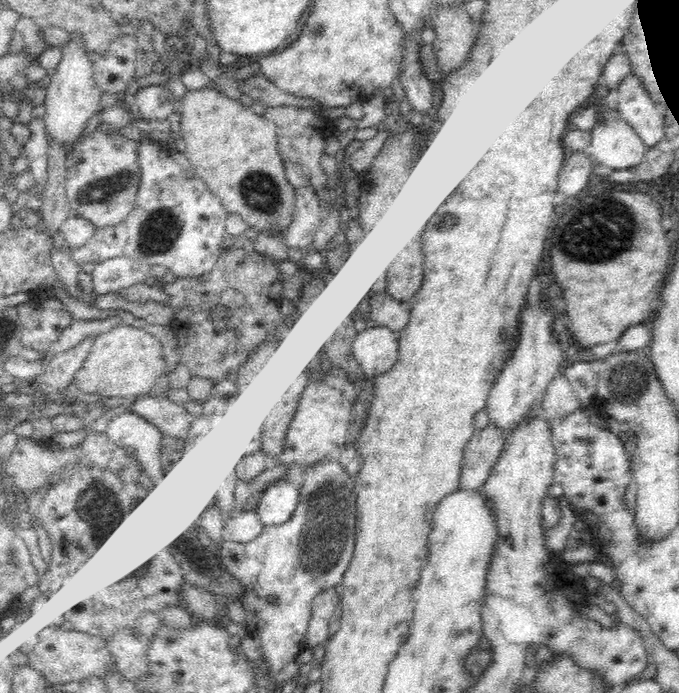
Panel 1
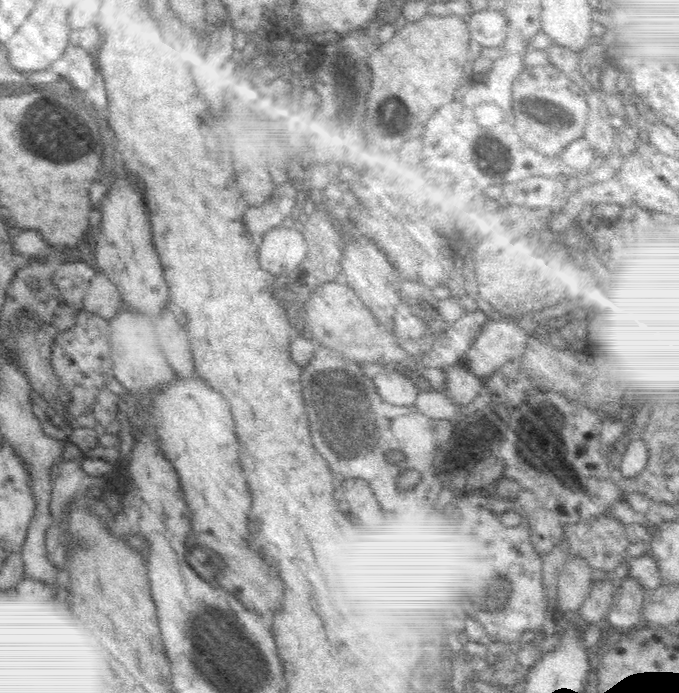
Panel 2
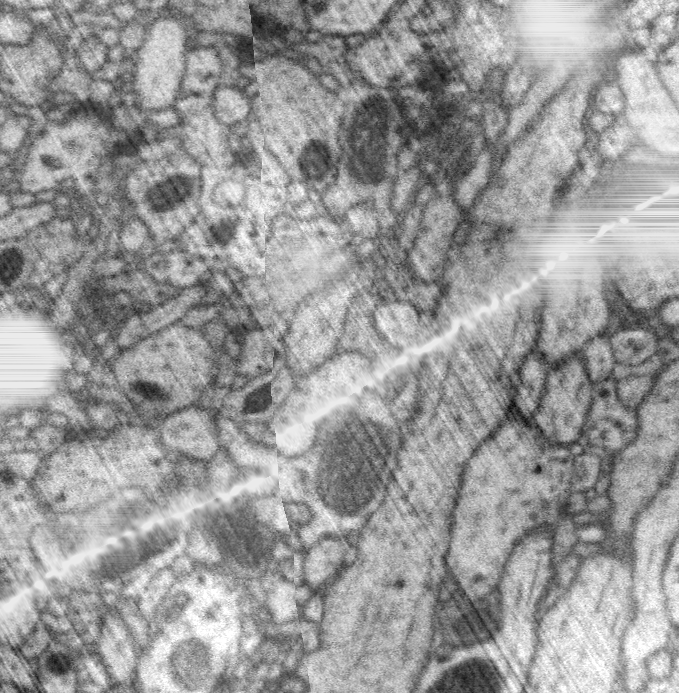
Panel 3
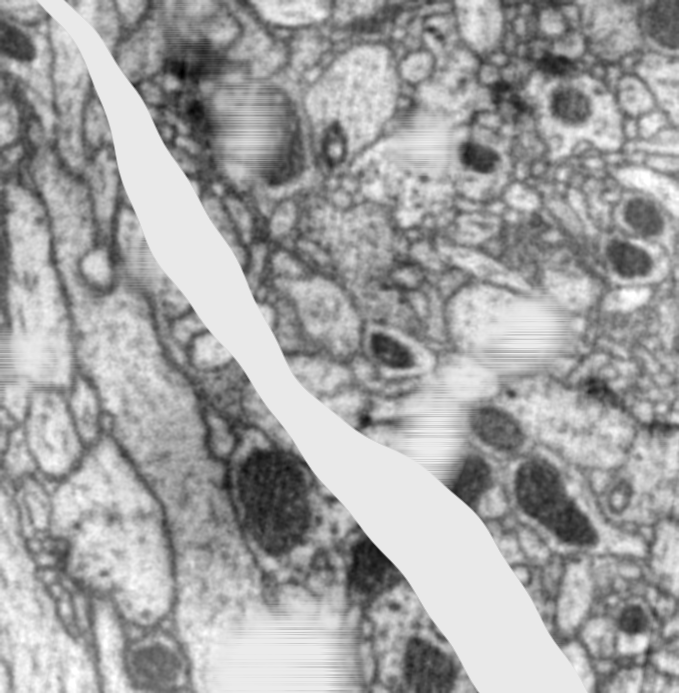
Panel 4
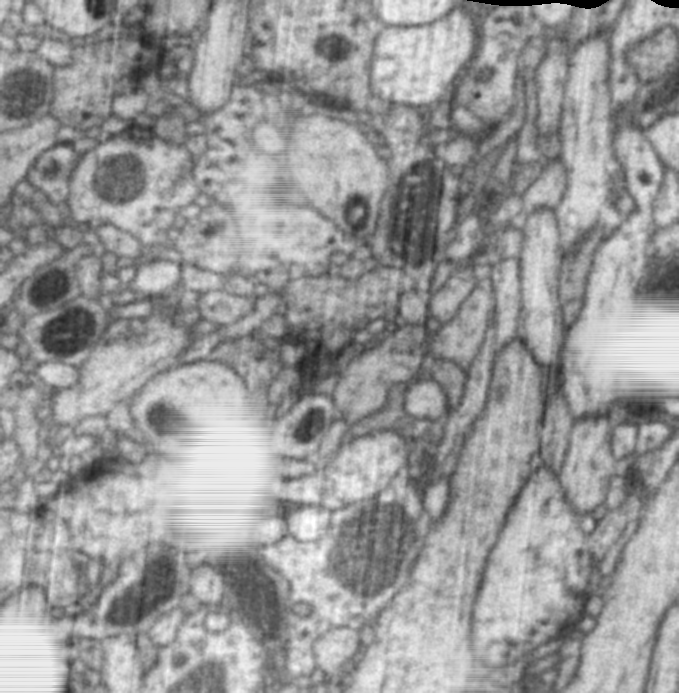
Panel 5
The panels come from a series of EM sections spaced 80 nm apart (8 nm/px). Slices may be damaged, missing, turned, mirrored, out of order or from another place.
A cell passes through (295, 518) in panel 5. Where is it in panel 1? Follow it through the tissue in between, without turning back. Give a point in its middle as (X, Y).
(277, 504)

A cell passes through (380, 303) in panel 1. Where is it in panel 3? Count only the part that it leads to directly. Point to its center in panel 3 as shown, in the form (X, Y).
(398, 275)

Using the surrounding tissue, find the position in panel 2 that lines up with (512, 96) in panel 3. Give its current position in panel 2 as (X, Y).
(203, 38)

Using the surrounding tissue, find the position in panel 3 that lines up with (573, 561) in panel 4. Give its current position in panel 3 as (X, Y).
(114, 601)

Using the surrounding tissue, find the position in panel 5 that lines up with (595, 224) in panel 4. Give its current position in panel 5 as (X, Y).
(98, 298)

